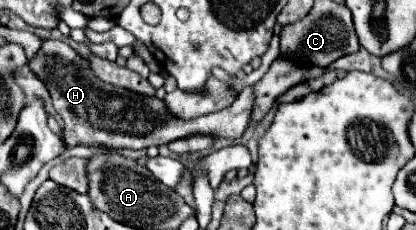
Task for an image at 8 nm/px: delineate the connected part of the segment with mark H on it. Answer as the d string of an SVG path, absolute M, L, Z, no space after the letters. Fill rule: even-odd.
M45 40L37 56L29 62L29 66L49 88L53 106L65 122L63 136L69 148L77 144L87 144L111 150L121 148L139 150L169 144L173 140L181 140L181 136L195 136L197 132L211 132L211 136L217 138L237 140L249 126L253 106L251 86L245 86L239 98L233 102L233 106L221 112L197 116L193 120L179 120L177 116L173 116L173 112L169 112L169 108L165 108L165 100L157 96L137 94L97 80L89 62L61 40Z

